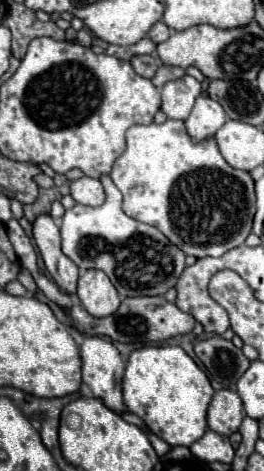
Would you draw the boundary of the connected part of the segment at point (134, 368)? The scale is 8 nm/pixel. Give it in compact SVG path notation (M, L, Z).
M142 347L130 353L122 381L124 405L168 445L190 447L206 433L206 409L212 399L206 373L184 353L182 347Z

